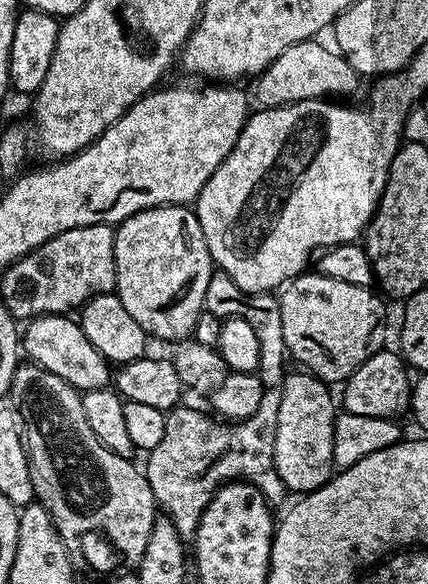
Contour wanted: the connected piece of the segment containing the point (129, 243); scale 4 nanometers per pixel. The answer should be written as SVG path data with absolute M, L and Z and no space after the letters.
M155 205L153 209L138 211L133 217L127 217L114 229L114 263L116 264L115 294L122 307L138 319L145 333L153 338L161 337L169 343L181 342L192 337L192 329L200 313L205 312L206 286L214 272L214 262L206 247L202 227L195 212L182 205Z

